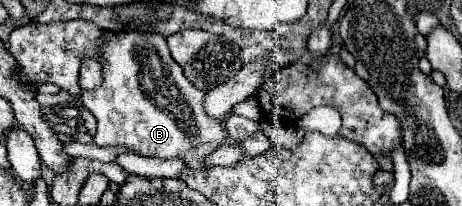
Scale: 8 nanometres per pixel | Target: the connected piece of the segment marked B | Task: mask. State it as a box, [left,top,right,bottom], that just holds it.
[36,33,226,171]

